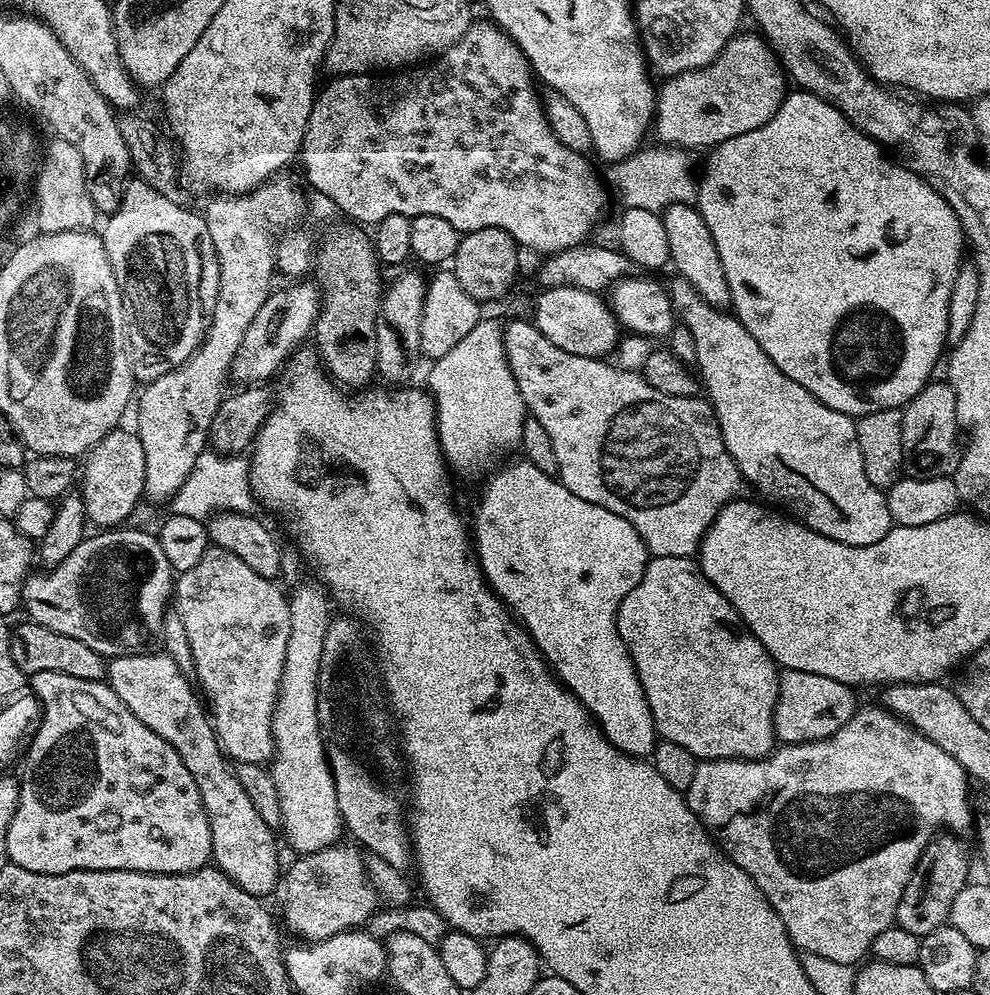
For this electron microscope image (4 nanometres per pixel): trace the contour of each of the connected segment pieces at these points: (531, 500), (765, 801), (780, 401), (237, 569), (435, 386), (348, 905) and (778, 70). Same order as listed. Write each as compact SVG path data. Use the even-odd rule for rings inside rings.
M525 458L518 460L517 464L512 464L509 468L501 467L487 477L488 485L485 486L484 493L480 496L480 505L476 508L474 552L478 557L483 579L488 581L489 588L496 591L497 597L506 605L507 611L511 612L513 617L519 620L522 627L527 630L537 650L547 660L548 667L552 669L556 679L568 691L576 695L584 709L596 719L600 729L604 731L605 738L628 756L651 757L658 743L654 718L650 714L650 706L646 702L646 694L642 690L642 682L636 673L632 656L618 634L618 622L616 621L618 610L622 606L622 598L626 598L626 594L630 594L630 590L634 590L634 586L642 582L644 567L648 565L650 559L649 550L642 542L638 530L634 530L634 526L630 526L626 518L618 518L618 514L606 510L606 506L594 506L594 502L585 502L582 498L578 498L578 494L570 494L570 490L566 490L566 486L561 484L559 479L554 478L553 473L538 470L538 466L534 466Z
M883 706L877 708L857 707L856 713L830 738L815 740L805 744L786 744L777 747L763 760L701 760L694 770L694 782L690 782L686 799L690 810L708 829L713 840L721 850L762 890L762 894L774 906L778 918L788 931L788 937L801 953L813 952L822 954L822 958L830 958L830 962L842 962L855 965L856 960L863 961L869 955L874 938L882 934L882 930L890 927L890 918L895 917L898 910L898 898L902 898L902 890L906 890L906 882L912 877L920 854L931 842L933 836L941 830L951 830L956 834L964 834L974 824L972 800L968 797L970 777L968 771L950 758L946 750L934 746L930 738L926 738L914 726L900 720Z
M683 278L673 281L667 285L673 309L678 313L679 323L684 324L694 337L694 350L698 350L695 367L700 368L698 376L703 391L708 391L706 396L716 413L726 450L730 450L745 481L751 487L753 484L765 496L765 501L773 500L768 502L834 542L861 548L881 540L894 526L892 515L885 489L874 486L874 482L866 478L862 450L858 450L856 420L838 410L830 410L830 406L818 402L806 386L798 386L794 378L786 378L731 311L707 304L698 290Z
M210 546L198 558L198 566L179 573L174 580L174 610L180 616L196 663L195 679L206 701L216 741L229 761L267 765L272 759L272 711L280 693L280 679L286 662L286 642L290 642L288 596L276 580L262 578L238 554Z
M482 318L450 354L431 367L427 387L434 401L434 434L440 439L443 459L453 469L483 477L501 463L504 452L520 448L526 419L524 399L506 362L501 321Z
M344 843L297 855L296 861L289 868L287 865L283 873L284 920L301 941L325 940L339 932L364 926L378 910L378 893L366 871L361 849L355 843Z
M743 32L726 42L710 66L671 76L659 85L654 136L656 132L661 145L711 150L738 134L766 126L774 118L786 95L786 73L763 36Z

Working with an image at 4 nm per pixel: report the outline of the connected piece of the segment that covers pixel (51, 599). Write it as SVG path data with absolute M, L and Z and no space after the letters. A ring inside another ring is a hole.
M117 526L95 534L97 536L89 535L81 544L74 546L74 550L70 550L70 554L66 554L56 568L33 571L24 581L20 603L23 611L28 611L27 619L31 623L41 624L70 638L78 638L78 642L86 642L84 588L86 582L94 582L88 578L88 570L96 568L96 558L102 556L100 552L114 552L114 544L134 544L134 526Z

